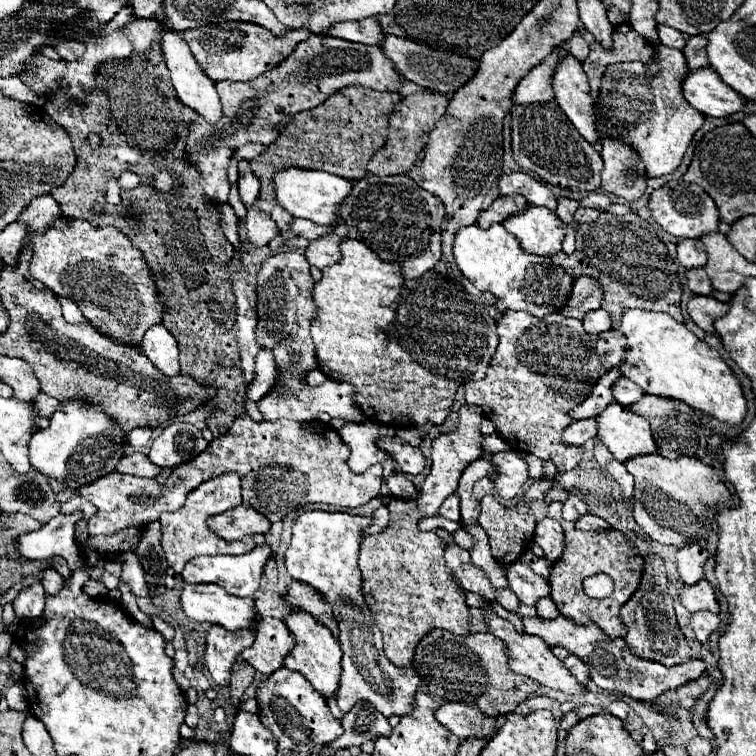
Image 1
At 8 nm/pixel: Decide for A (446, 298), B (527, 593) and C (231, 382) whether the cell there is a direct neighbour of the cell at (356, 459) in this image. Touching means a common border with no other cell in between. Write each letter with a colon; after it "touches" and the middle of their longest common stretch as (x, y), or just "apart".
A: touches (381, 423)
B: apart
C: apart

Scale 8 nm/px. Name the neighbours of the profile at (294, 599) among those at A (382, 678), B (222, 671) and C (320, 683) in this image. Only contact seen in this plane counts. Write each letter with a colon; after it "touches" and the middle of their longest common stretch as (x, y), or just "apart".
A: touches (321, 595)
B: apart
C: touches (312, 616)

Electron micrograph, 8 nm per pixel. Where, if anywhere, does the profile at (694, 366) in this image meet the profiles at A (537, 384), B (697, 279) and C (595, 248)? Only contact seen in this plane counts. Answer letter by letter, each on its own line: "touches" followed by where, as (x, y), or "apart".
A: touches (599, 357)
B: apart
C: touches (648, 310)

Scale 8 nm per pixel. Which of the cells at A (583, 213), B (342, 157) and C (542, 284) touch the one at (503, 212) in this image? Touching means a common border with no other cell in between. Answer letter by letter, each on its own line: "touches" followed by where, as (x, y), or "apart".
A: apart
B: apart
C: touches (488, 227)

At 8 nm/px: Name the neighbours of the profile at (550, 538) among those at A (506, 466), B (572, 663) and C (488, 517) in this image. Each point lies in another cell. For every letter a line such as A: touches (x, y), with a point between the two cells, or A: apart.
A: apart
B: apart
C: touches (533, 532)

